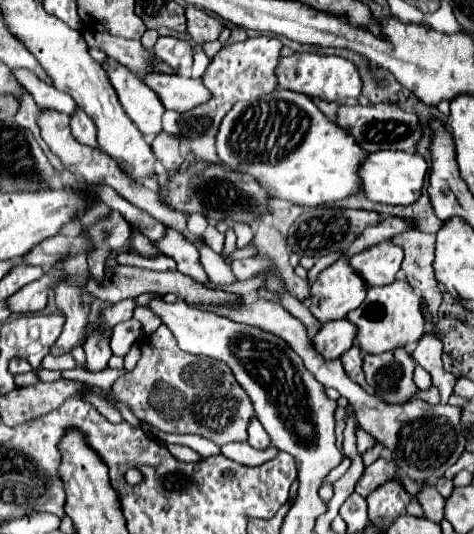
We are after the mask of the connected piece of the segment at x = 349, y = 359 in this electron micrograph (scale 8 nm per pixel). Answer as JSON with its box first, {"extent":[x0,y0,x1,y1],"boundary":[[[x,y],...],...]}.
{"extent":[340,344,372,394],"boundary":[[[354,344],[346,354],[340,356],[340,360],[342,360],[342,364],[344,364],[346,374],[348,374],[356,384],[360,384],[366,392],[372,394],[372,388],[366,384],[366,380],[364,380],[364,372],[362,372],[362,350]]]}

